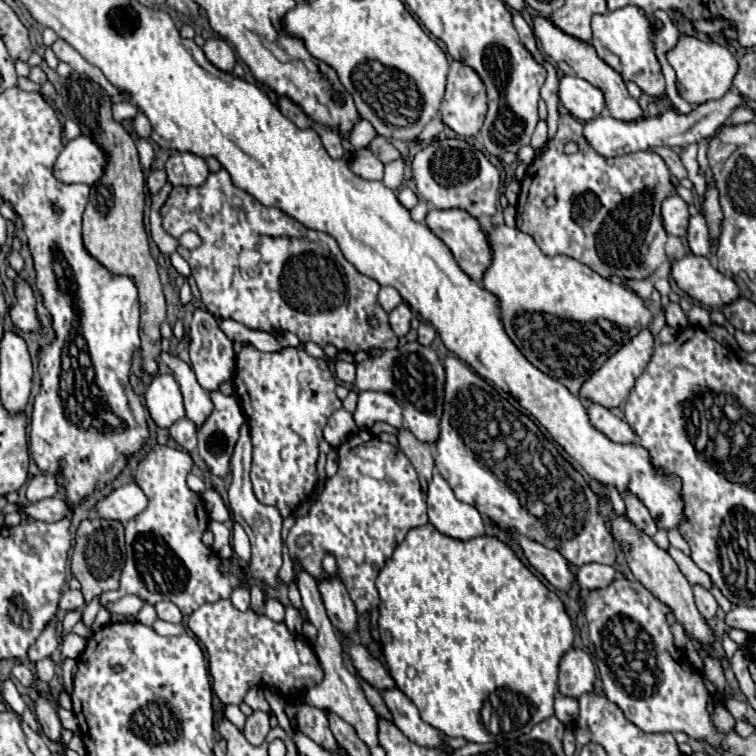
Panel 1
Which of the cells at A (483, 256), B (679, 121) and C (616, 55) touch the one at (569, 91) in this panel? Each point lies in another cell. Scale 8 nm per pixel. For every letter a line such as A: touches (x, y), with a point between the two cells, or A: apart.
A: apart
B: touches (595, 118)
C: apart

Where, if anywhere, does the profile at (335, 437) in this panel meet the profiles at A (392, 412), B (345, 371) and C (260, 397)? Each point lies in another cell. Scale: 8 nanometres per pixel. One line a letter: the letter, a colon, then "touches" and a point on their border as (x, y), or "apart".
A: touches (355, 422)
B: apart
C: touches (328, 419)

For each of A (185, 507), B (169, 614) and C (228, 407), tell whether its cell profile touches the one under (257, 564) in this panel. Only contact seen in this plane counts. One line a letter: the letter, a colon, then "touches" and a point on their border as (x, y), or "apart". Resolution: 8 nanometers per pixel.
A: touches (246, 575)
B: apart
C: touches (234, 445)

